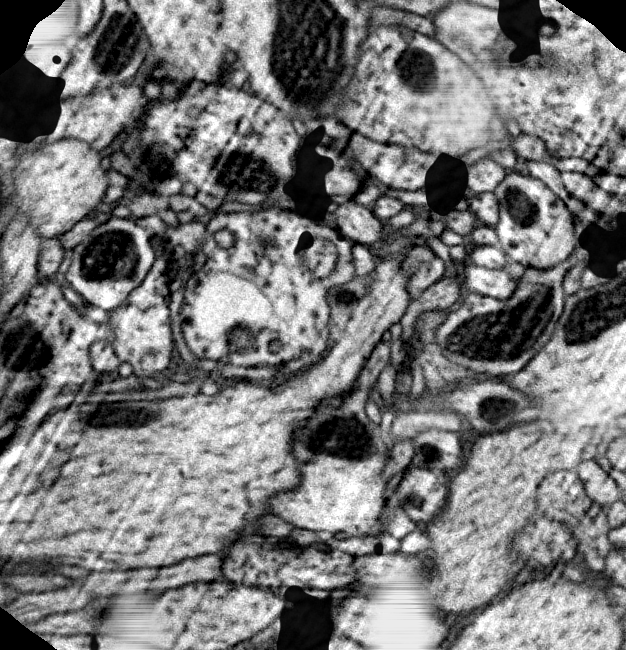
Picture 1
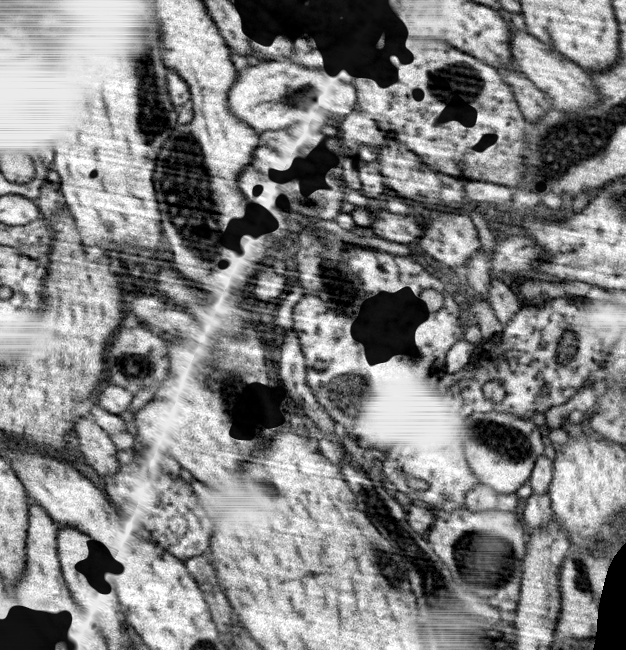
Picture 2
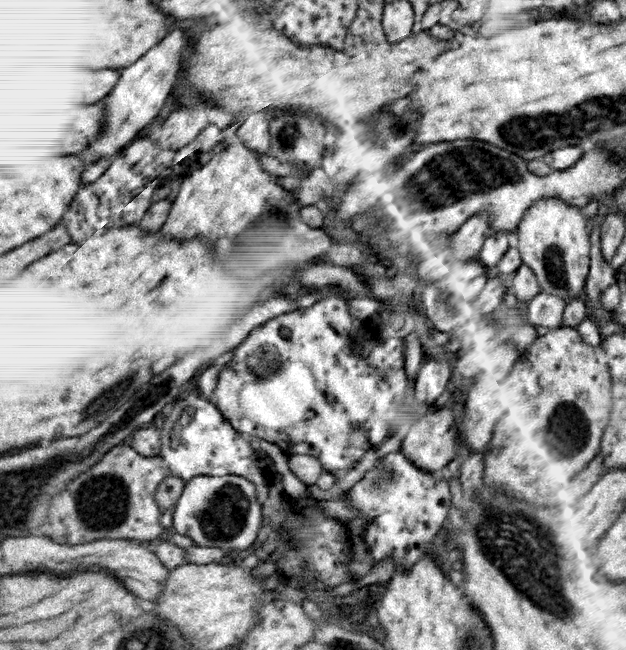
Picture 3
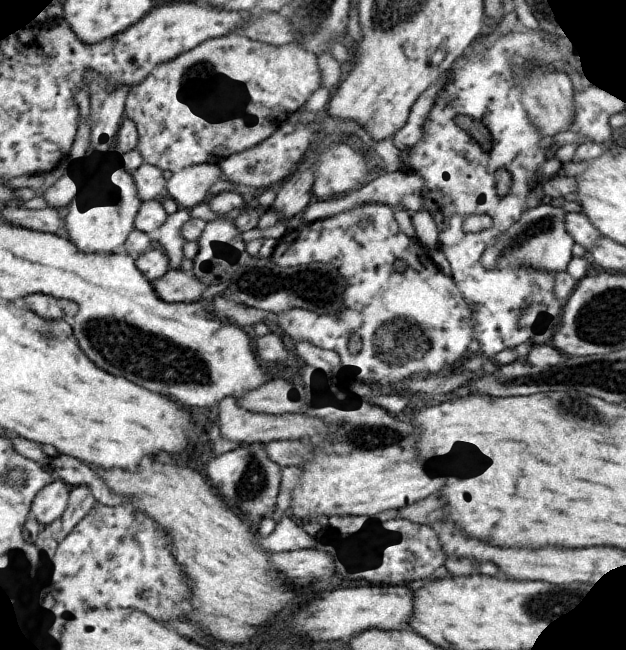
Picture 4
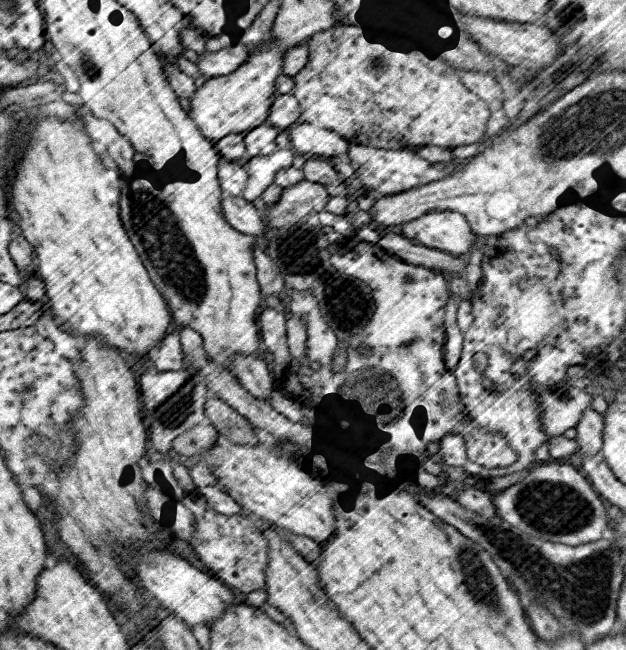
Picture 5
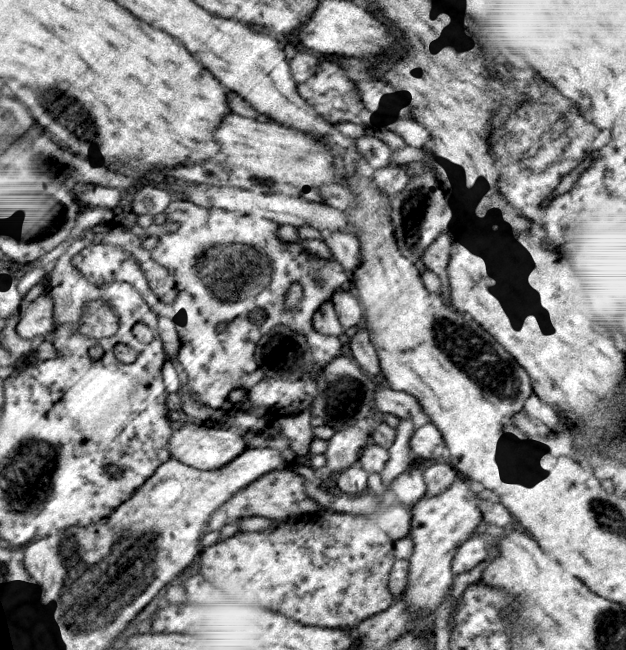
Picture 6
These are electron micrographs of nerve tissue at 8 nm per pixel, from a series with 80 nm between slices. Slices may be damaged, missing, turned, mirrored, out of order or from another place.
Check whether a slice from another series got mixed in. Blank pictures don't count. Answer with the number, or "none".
none

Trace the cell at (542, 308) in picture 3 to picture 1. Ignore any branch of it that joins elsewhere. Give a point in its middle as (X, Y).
(486, 175)

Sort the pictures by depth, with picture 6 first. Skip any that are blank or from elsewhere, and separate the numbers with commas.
6, 5, 4, 2, 3, 1

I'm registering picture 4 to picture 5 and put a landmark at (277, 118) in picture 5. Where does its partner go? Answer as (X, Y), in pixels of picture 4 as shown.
(154, 187)

